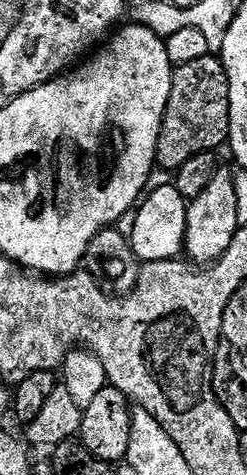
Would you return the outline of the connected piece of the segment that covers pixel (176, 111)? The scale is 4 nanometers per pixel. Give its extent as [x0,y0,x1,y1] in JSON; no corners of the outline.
[156,55,230,171]

